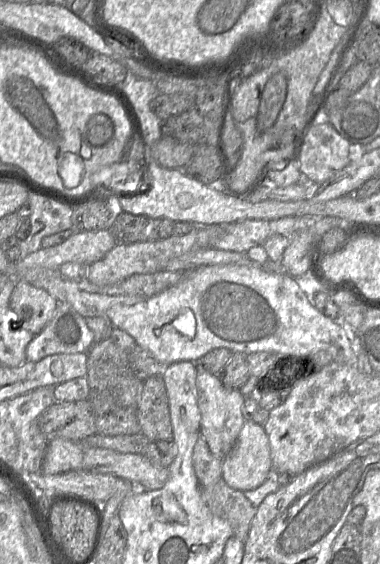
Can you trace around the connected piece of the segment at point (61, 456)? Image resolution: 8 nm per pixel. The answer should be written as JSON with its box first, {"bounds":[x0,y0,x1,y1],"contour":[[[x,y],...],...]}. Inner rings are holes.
{"bounds":[41,438,83,475],"contour":[[[63,438],[48,441],[41,472],[47,475],[65,473],[82,467],[83,447]]]}

